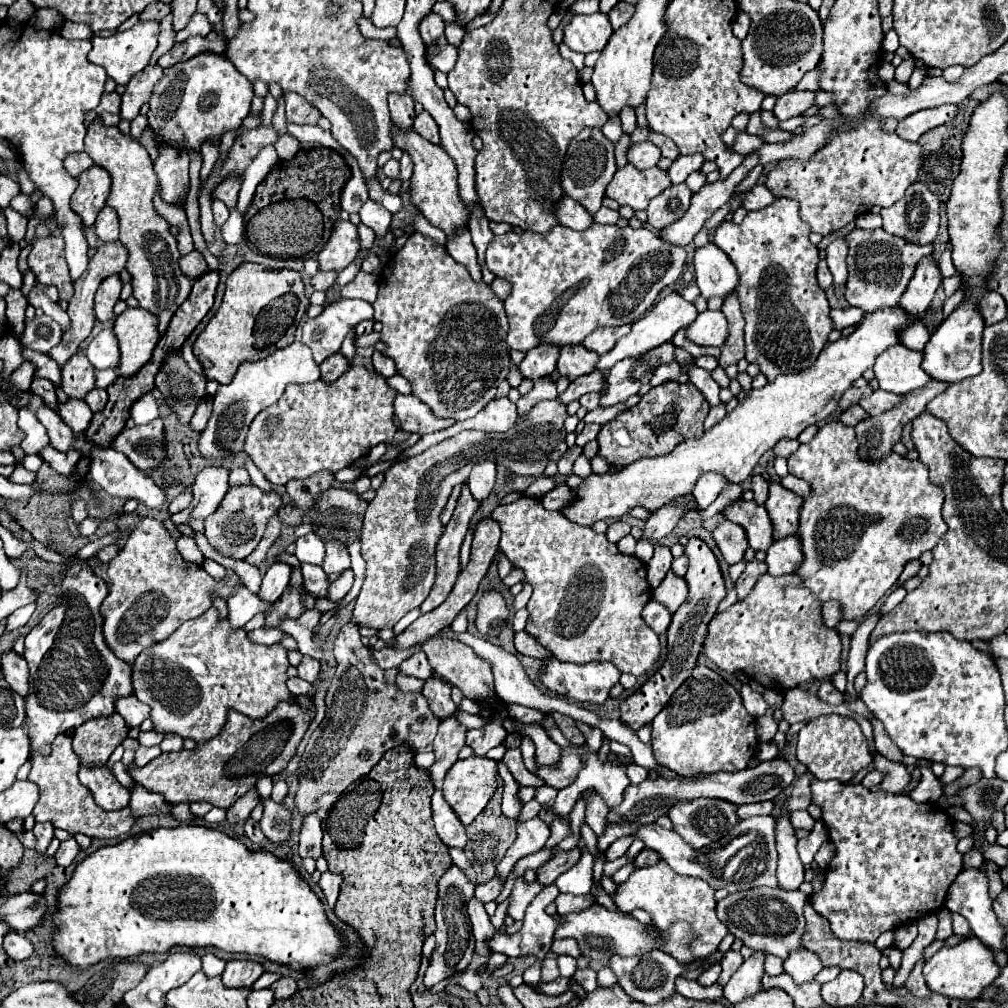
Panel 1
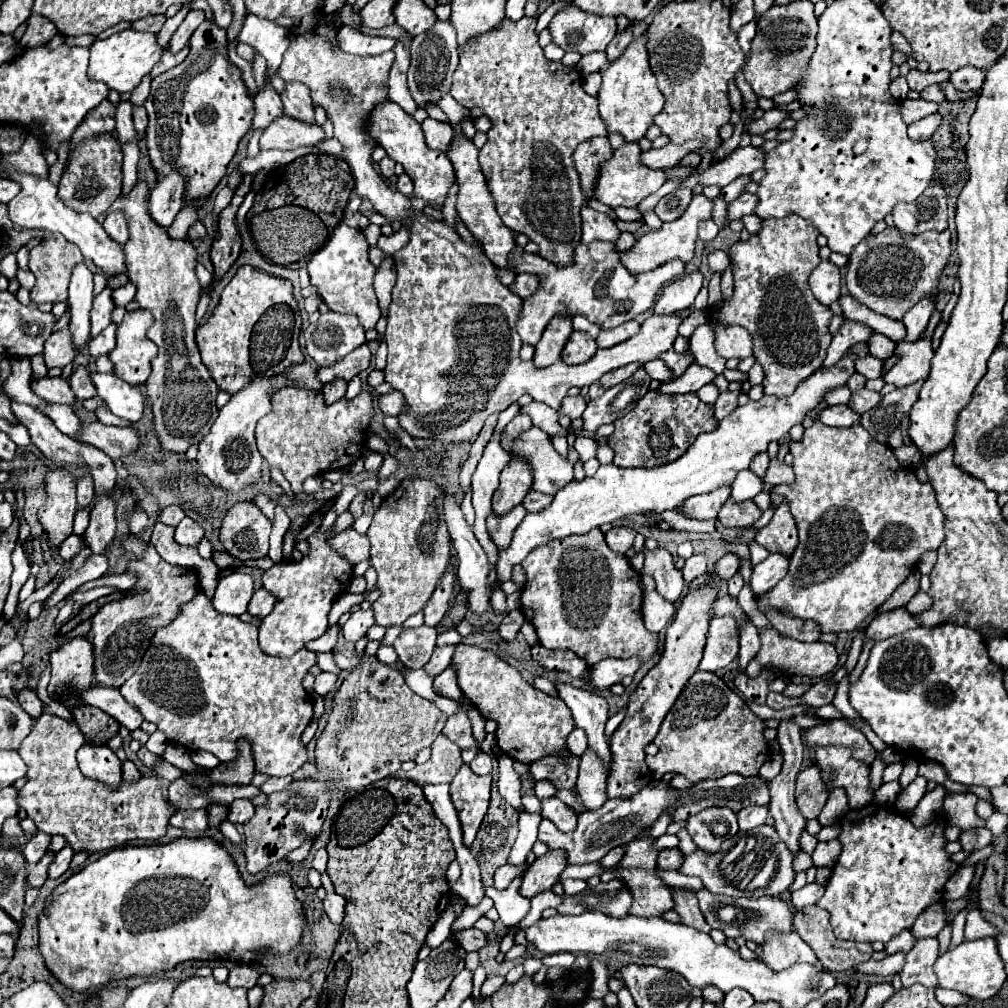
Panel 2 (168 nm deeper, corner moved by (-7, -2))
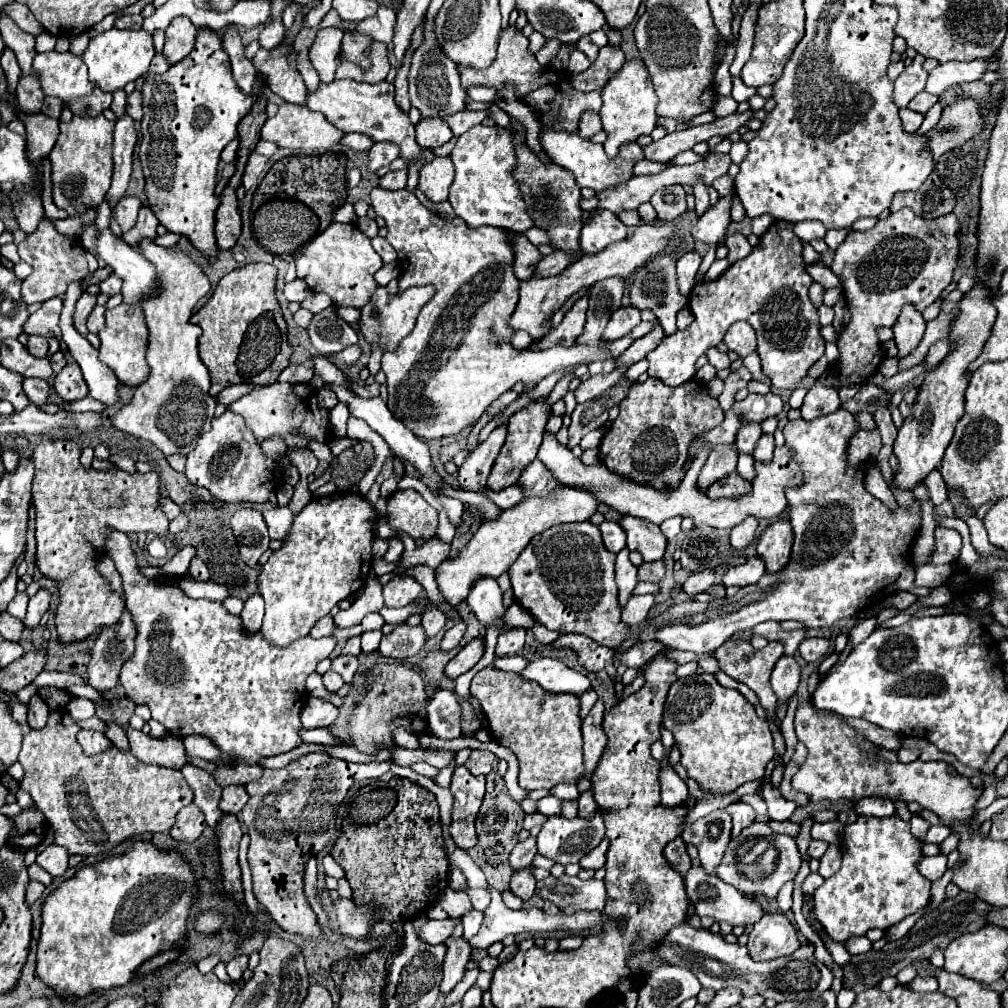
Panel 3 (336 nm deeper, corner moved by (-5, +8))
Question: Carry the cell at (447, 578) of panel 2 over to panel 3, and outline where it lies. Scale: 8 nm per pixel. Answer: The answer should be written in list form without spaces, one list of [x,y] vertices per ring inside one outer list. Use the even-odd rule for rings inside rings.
[[[428,608],[424,614],[422,614],[422,626],[426,630],[426,638],[434,638],[446,624],[446,616],[436,608]]]

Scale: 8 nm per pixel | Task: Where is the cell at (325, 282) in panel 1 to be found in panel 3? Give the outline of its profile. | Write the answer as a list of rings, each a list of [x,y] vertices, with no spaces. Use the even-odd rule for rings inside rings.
[[[296,278],[294,282],[288,282],[286,288],[284,288],[284,296],[290,302],[302,302],[306,298],[306,292],[308,292],[306,282],[300,280],[300,278]]]

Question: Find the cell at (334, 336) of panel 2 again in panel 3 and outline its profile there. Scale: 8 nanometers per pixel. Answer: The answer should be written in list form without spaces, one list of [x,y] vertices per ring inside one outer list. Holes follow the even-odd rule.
[[[334,306],[314,314],[314,318],[306,330],[310,336],[312,348],[318,354],[340,352],[346,346],[352,346],[358,342],[356,330],[336,314]]]

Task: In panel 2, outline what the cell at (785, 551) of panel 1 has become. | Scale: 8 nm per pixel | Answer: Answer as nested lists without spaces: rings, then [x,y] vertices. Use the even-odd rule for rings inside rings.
[[[770,554],[764,562],[756,564],[752,568],[752,578],[750,578],[750,588],[756,596],[768,592],[782,580],[788,572],[788,556],[782,554]]]

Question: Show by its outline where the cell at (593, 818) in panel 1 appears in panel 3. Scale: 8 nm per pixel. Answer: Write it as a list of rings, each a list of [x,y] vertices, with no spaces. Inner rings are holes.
[[[598,700],[590,714],[582,720],[582,736],[584,736],[584,778],[592,778],[600,756],[608,746],[606,732],[602,728],[604,720],[604,704]]]

